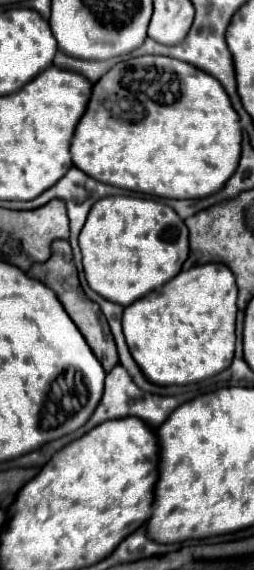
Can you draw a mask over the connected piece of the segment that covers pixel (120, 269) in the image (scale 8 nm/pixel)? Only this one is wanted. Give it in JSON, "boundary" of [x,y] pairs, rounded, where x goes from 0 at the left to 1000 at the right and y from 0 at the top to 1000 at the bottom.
{"boundary":[[[453,342],[406,346],[406,353],[358,363],[311,412],[311,430],[350,504],[406,525],[500,539],[713,475],[744,444],[744,409],[720,384],[665,360],[602,349]]]}

